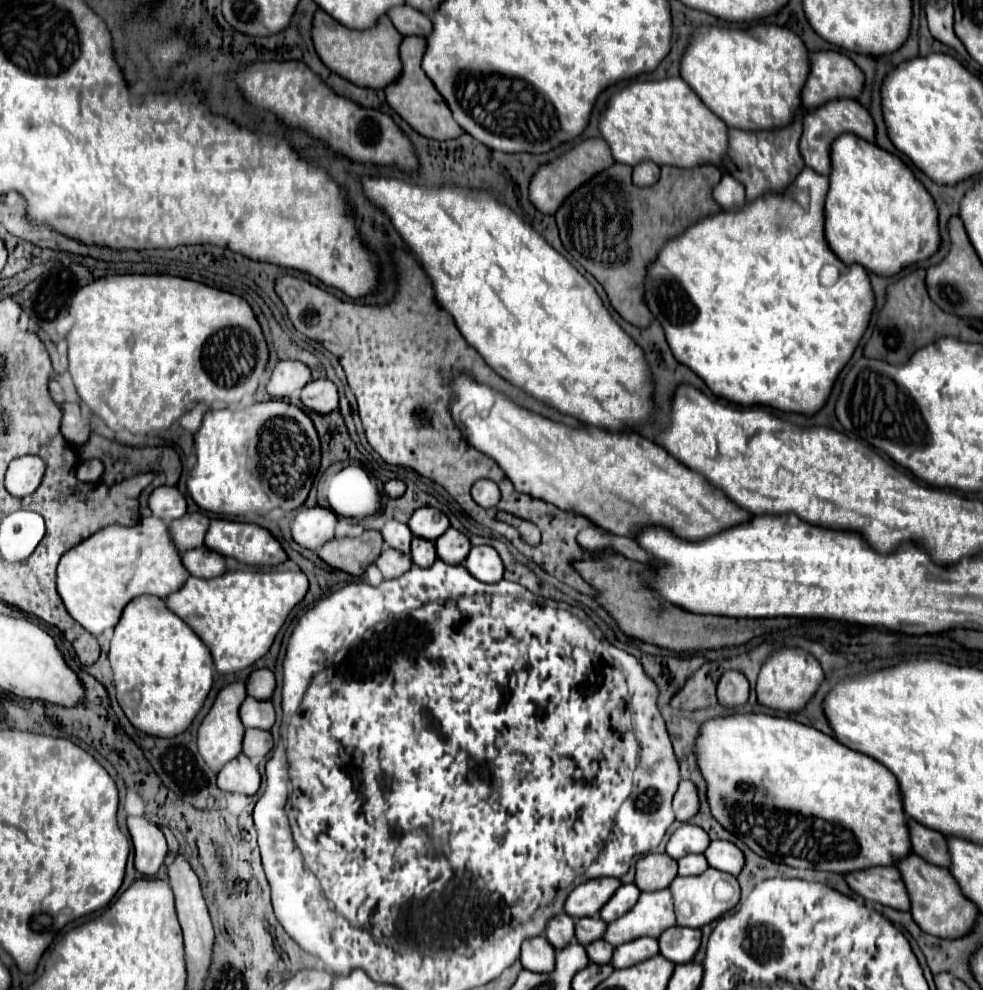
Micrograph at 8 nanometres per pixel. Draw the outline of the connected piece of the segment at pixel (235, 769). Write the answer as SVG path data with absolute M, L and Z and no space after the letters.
M239 755L233 761L229 761L217 775L217 785L223 791L231 793L245 793L255 795L261 785L261 775L257 767L249 761L247 755Z

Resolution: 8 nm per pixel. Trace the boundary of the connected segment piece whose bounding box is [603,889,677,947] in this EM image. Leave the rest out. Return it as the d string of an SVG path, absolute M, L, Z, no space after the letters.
M663 889L653 893L641 893L637 905L629 913L625 913L625 917L609 923L603 939L615 947L637 937L659 939L661 933L673 925L677 923L671 891Z

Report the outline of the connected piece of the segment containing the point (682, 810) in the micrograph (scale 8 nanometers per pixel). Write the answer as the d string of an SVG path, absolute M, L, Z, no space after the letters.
M681 781L675 799L673 799L673 811L677 815L677 821L689 821L691 817L697 815L699 811L699 795L697 795L697 787L691 781Z

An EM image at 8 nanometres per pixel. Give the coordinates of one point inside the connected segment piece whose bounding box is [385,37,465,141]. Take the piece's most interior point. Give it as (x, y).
(414, 97)

